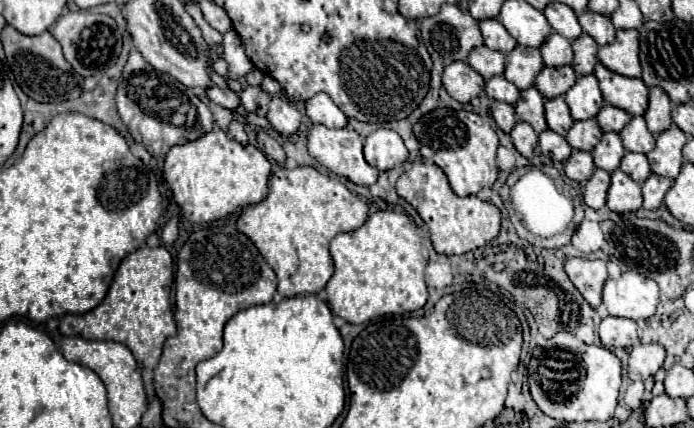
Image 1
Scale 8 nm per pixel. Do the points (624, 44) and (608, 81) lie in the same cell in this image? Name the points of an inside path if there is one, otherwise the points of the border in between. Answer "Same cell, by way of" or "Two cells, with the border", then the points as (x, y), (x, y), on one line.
Two cells, with the border (598, 63), (603, 64), (603, 66), (611, 70), (611, 72), (621, 74), (621, 76), (628, 76), (629, 78), (642, 78)

